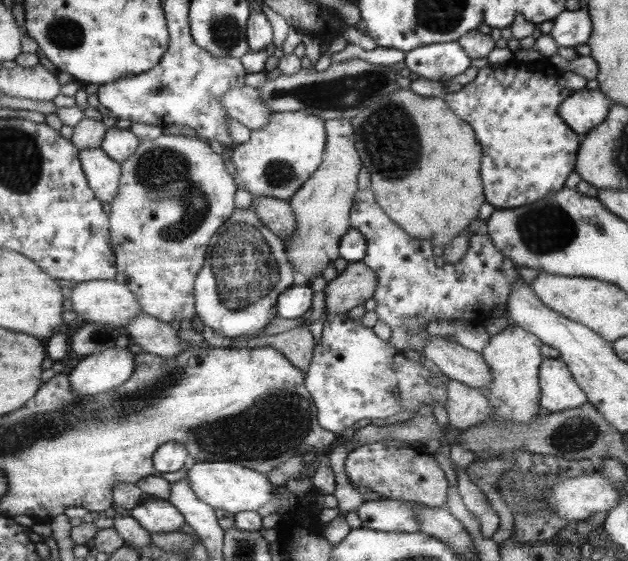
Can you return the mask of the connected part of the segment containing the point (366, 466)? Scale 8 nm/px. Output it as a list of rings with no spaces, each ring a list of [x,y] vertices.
[[[383,439],[361,445],[348,454],[344,469],[346,477],[351,484],[369,488],[372,492],[394,500],[421,502],[433,508],[437,506],[443,507],[447,500],[449,484],[446,475],[433,454],[429,454],[419,441],[401,444],[389,439]]]

